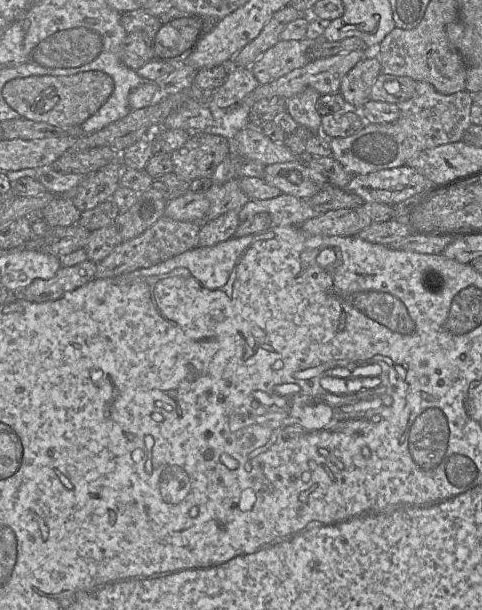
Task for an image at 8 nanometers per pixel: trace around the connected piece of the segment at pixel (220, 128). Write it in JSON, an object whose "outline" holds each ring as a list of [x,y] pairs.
{"outline":[[[240,102],[229,108],[219,108],[214,104],[208,104],[214,121],[207,131],[214,135],[222,136],[228,140],[249,125],[249,112],[251,107]]]}

